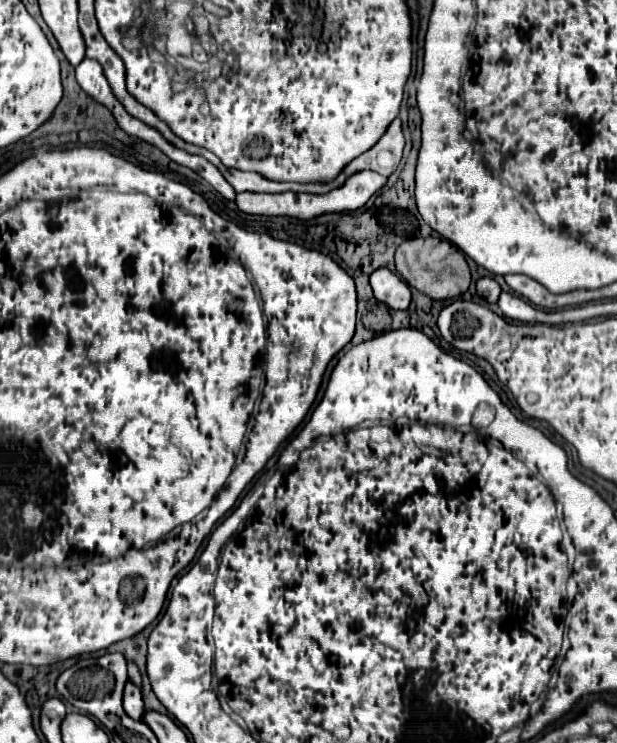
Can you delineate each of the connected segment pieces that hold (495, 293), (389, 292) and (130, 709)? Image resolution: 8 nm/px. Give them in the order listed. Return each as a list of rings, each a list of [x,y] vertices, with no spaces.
[[[479,278],[477,280],[477,294],[487,302],[497,302],[501,294],[501,286],[493,278]]]
[[[377,268],[371,274],[371,288],[379,302],[395,310],[407,310],[411,302],[411,288],[389,268]]]
[[[127,680],[125,690],[123,690],[123,708],[135,720],[139,720],[143,710],[145,710],[143,708],[143,700],[141,700],[141,690],[131,680]]]

